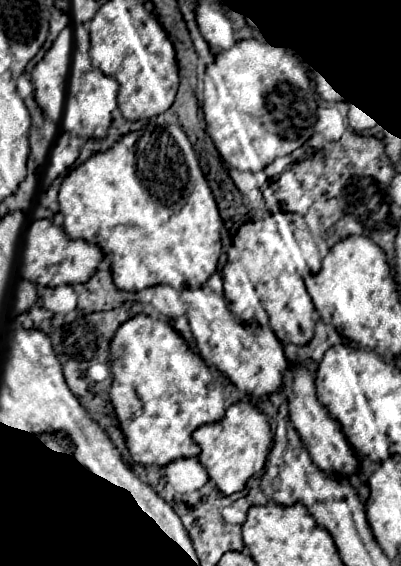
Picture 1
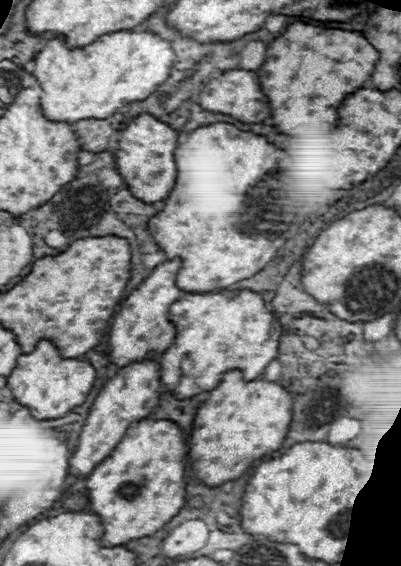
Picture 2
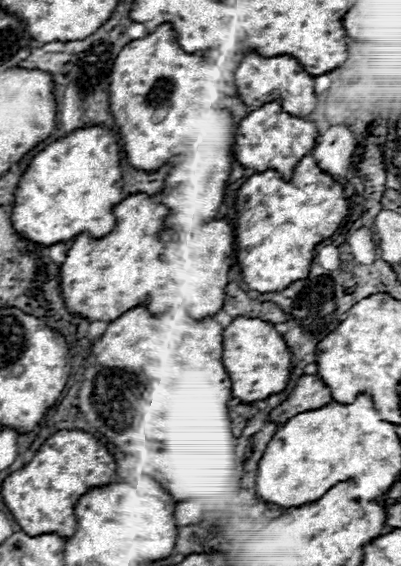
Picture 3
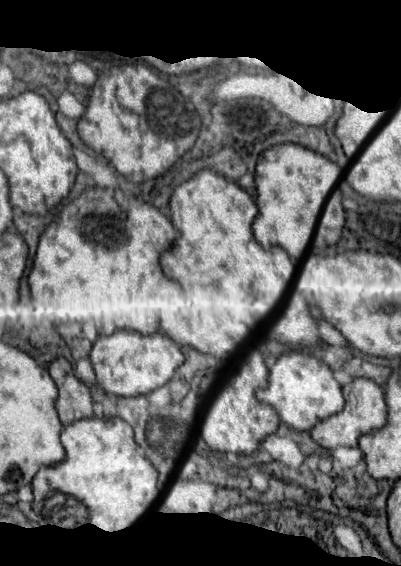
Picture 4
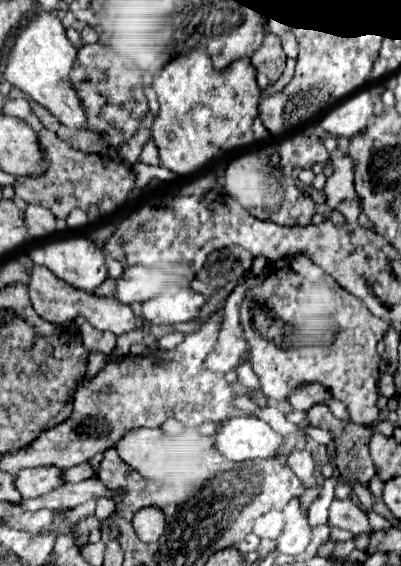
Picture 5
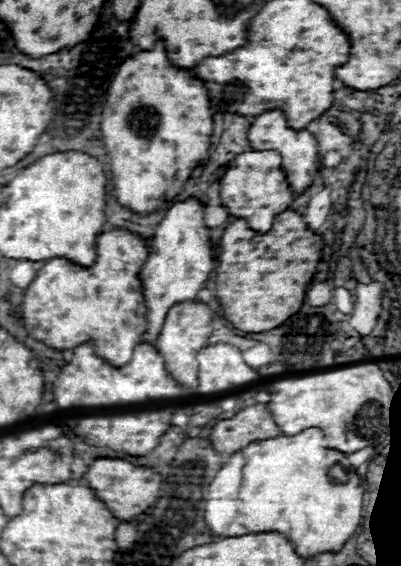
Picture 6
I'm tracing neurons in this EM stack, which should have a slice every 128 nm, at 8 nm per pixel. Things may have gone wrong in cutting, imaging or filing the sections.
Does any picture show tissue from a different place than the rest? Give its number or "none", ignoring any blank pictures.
5

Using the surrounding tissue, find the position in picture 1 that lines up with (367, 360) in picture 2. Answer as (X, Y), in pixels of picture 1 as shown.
(354, 137)

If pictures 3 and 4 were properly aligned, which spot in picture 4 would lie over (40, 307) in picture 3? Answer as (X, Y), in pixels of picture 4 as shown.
(199, 165)

